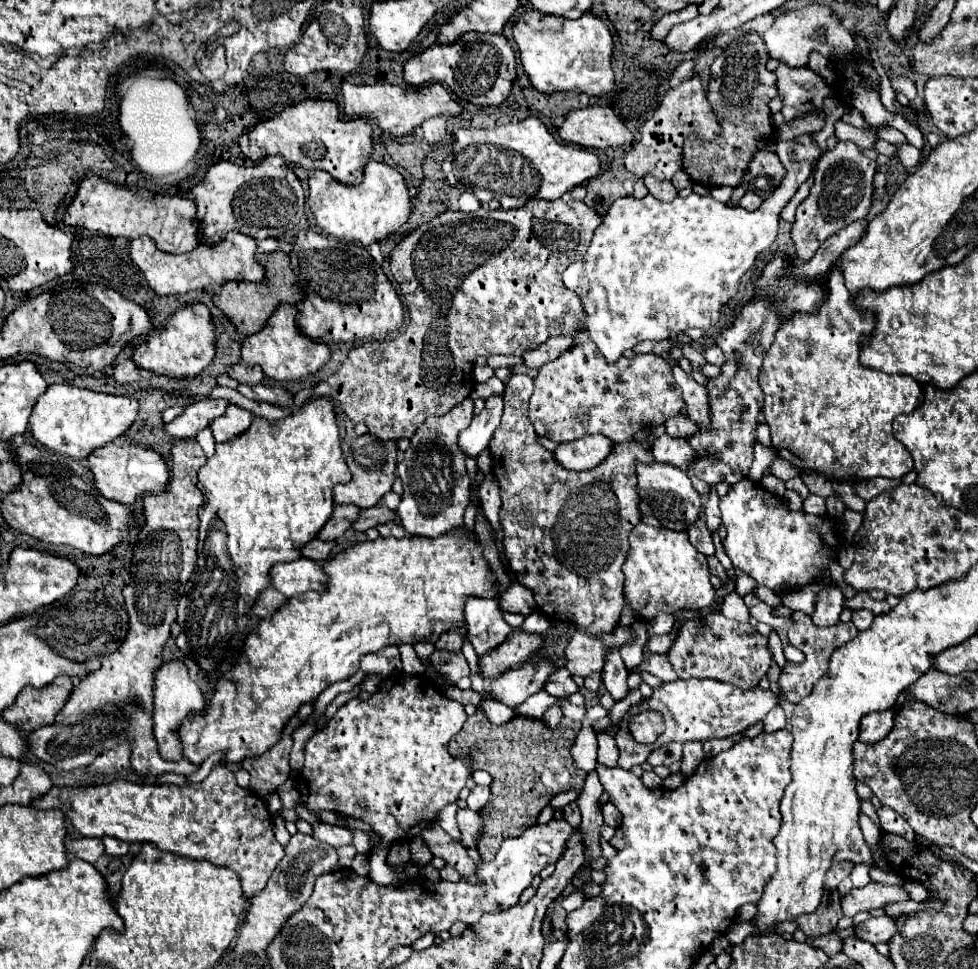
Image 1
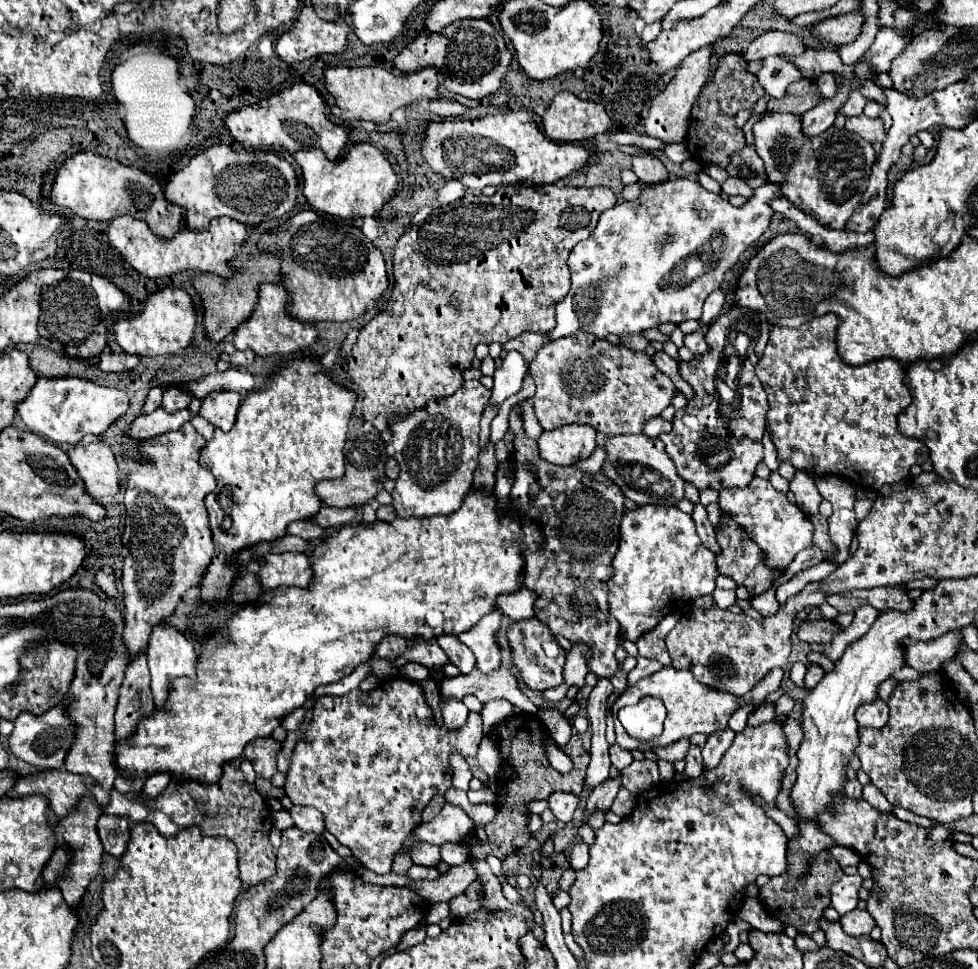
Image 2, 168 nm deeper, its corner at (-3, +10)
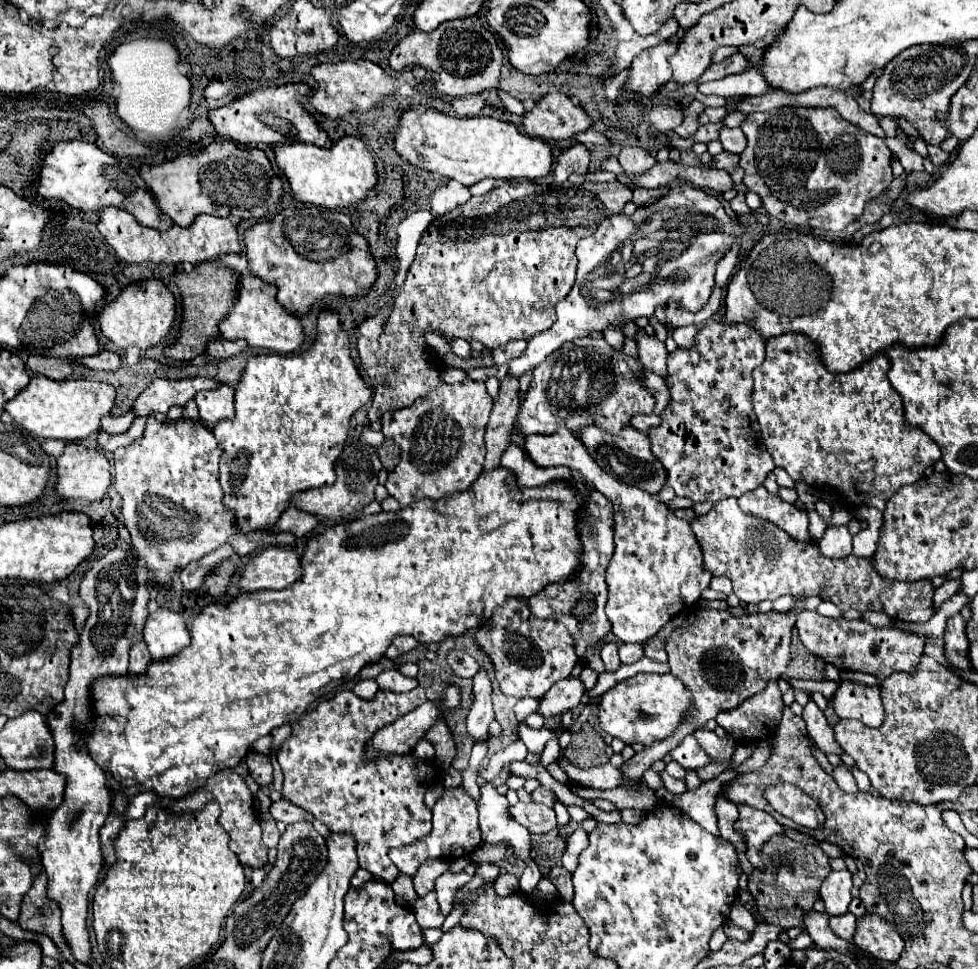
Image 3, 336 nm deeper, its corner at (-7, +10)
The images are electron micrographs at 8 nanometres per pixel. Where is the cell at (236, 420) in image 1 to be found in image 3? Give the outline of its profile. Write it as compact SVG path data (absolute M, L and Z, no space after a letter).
M225 384L213 390L199 392L195 394L195 402L199 408L199 420L207 424L217 424L223 418L233 418L235 388Z

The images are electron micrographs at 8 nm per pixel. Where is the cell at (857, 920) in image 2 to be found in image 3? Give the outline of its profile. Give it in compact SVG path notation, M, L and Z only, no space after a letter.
M847 912L847 914L843 914L843 916L833 916L833 918L829 920L829 928L831 928L833 934L837 934L839 938L851 942L851 940L853 940L853 934L855 934L855 928L857 928L857 918L855 918L851 912Z

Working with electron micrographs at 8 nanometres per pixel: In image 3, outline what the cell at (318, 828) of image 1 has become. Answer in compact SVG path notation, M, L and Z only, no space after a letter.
M285 798L273 802L271 808L269 808L269 812L271 812L271 816L273 816L275 822L285 822L285 824L291 824L291 822L297 822L297 820L309 820L309 822L313 820L309 814L305 814L305 810L301 810L299 806L291 804Z

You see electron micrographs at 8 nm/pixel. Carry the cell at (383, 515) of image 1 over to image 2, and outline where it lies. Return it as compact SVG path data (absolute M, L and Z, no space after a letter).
M321 506L319 514L315 518L311 518L313 522L317 522L323 528L341 528L351 524L357 518L359 510L355 506L347 506L347 508L327 508Z

